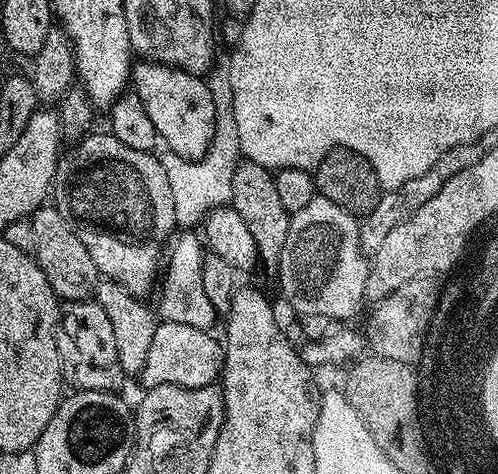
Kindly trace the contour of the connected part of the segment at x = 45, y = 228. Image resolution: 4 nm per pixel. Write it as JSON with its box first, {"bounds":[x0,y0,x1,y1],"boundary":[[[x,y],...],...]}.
{"bounds":[32,206,98,301],"boundary":[[[45,206],[32,213],[34,226],[34,250],[40,269],[46,274],[46,282],[50,282],[57,299],[63,301],[79,300],[85,297],[89,290],[95,289],[98,283],[98,273],[94,266],[94,258],[90,258],[86,246],[78,239],[78,234],[70,230],[70,222],[62,218],[62,214],[55,206]]]}

